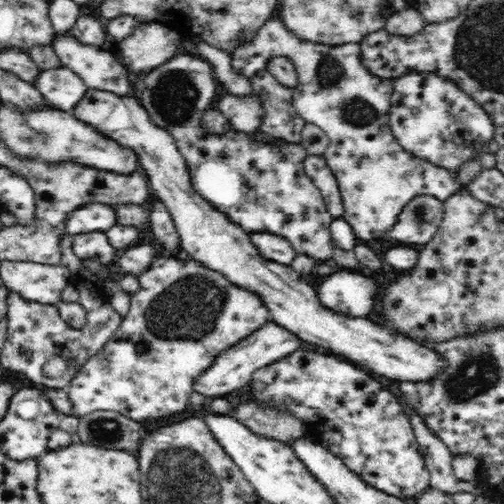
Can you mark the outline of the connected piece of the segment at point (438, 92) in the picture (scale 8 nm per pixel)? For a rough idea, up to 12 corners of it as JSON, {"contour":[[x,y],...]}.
{"contour":[[434,73],[393,79],[389,124],[414,157],[456,171],[494,120]]}

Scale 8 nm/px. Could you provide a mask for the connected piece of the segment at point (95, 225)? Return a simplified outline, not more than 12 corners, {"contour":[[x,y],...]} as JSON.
{"contour":[[88,203],[67,214],[71,235],[110,230],[117,214]]}

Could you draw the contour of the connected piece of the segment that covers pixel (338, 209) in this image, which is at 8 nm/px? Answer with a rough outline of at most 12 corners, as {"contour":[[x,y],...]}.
{"contour":[[307,155],[302,168],[336,219],[344,207],[334,173],[323,156]]}

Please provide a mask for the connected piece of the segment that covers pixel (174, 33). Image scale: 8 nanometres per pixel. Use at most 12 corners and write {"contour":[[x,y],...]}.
{"contour":[[140,24],[118,42],[122,64],[146,76],[172,60],[176,27]]}

